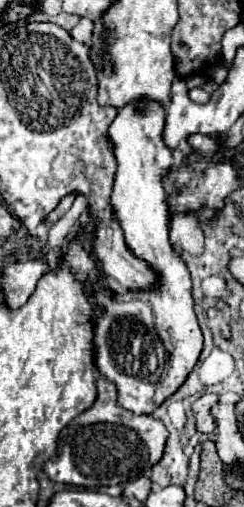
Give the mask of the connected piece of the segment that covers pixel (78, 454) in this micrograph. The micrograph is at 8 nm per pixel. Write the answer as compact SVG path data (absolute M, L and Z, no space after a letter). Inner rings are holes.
M98 379L98 399L96 403L72 419L60 433L58 457L52 457L44 471L56 483L78 485L78 487L102 487L126 483L132 477L142 475L146 469L154 467L166 447L168 429L162 421L152 415L136 415L116 401L116 387L108 379ZM128 429L128 435L126 435Z

